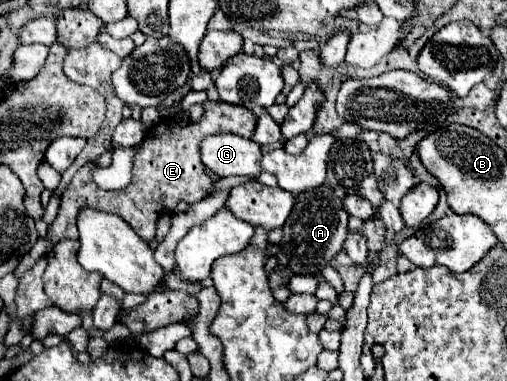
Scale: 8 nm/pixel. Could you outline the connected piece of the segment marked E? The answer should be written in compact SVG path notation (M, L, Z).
M206 100L204 114L200 122L180 122L172 116L162 118L154 128L150 128L148 136L136 146L134 156L134 168L132 168L132 182L122 190L102 190L92 180L92 168L94 164L86 164L76 172L70 186L62 194L62 204L56 220L48 226L48 240L50 244L58 244L64 238L78 238L76 228L76 216L82 208L112 212L118 216L124 216L124 220L136 230L136 234L142 236L142 240L150 242L156 234L156 222L162 214L174 214L176 204L180 200L186 202L198 202L212 190L212 178L206 174L204 164L200 162L200 150L198 144L208 134L216 132L234 132L244 138L252 138L256 130L258 118L252 110L240 106L240 104L224 104L222 100Z

